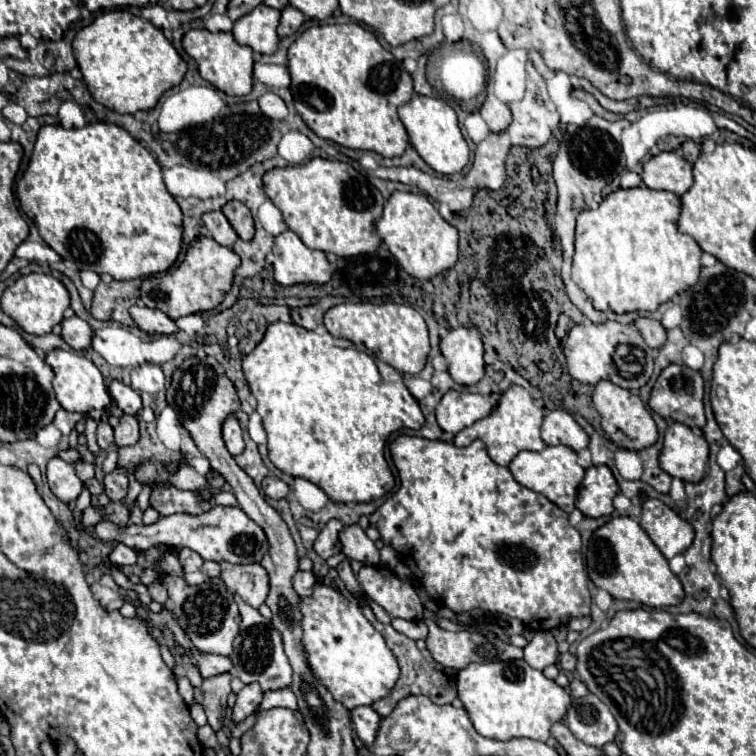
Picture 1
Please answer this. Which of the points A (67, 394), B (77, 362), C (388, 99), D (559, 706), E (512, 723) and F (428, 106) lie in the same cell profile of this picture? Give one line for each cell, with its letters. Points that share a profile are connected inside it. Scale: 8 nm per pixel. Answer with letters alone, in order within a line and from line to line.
A B
C
D E
F

